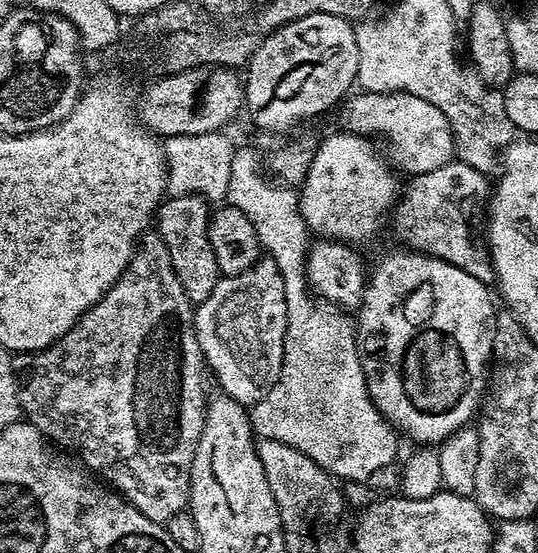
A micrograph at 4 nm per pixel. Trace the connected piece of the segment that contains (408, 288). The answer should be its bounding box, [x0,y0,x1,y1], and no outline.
[356,248,492,444]

